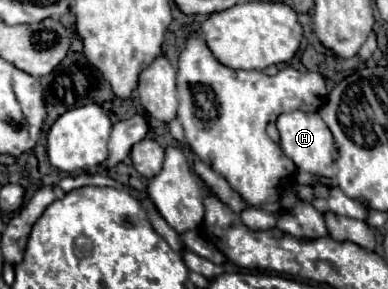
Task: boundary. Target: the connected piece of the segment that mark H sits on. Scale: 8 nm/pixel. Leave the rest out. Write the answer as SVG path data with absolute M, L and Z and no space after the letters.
M293 111L293 113L283 113L277 117L277 129L279 129L279 145L283 153L303 171L315 173L321 177L331 177L335 165L335 141L329 131L329 127L323 123L319 113L303 113L303 111Z

